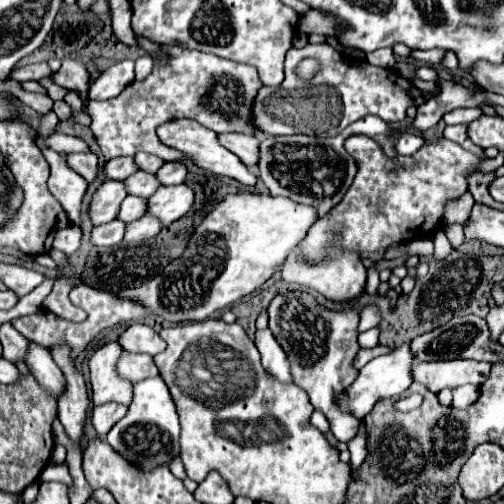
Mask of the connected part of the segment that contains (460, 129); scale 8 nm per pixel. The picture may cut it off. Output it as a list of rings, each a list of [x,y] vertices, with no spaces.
[[[458,124],[458,126],[446,126],[446,128],[444,128],[444,138],[448,138],[448,140],[460,144],[464,150],[470,150],[470,152],[474,152],[474,154],[478,154],[478,156],[484,154],[484,150],[478,148],[476,144],[472,144],[472,140],[468,138],[466,126],[464,126],[464,124]]]

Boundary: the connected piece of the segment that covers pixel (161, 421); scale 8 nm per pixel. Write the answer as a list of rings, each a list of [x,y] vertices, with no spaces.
[[[156,376],[134,384],[134,396],[128,406],[128,412],[108,432],[108,444],[124,458],[138,464],[142,470],[150,470],[154,466],[168,464],[174,456],[180,454],[178,436],[180,436],[180,422],[176,406],[164,380]]]

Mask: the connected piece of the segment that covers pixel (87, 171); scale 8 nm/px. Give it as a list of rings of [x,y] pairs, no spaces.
[[[80,152],[80,154],[64,154],[66,162],[80,174],[86,178],[86,182],[92,182],[96,178],[96,170],[98,170],[98,158],[92,152]]]

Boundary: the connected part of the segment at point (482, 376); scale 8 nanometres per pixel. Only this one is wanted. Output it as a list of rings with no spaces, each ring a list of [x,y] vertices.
[[[450,360],[450,362],[416,362],[412,368],[414,382],[424,384],[430,392],[438,394],[444,388],[458,388],[462,384],[482,386],[490,376],[490,362]]]

